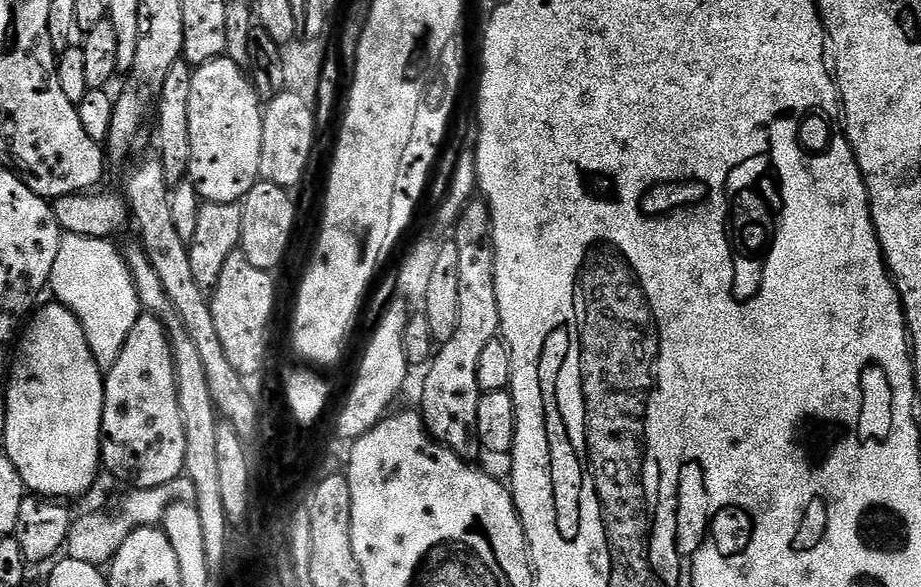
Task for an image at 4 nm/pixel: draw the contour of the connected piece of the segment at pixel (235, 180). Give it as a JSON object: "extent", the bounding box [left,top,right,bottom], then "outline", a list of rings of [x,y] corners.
{"extent":[187,55,262,202],"outline":[[[226,55],[199,65],[193,71],[190,82],[190,150],[192,161],[188,167],[187,179],[191,180],[201,201],[230,202],[243,201],[253,186],[260,180],[260,159],[262,158],[262,101],[252,85],[249,73],[235,65]]]}

